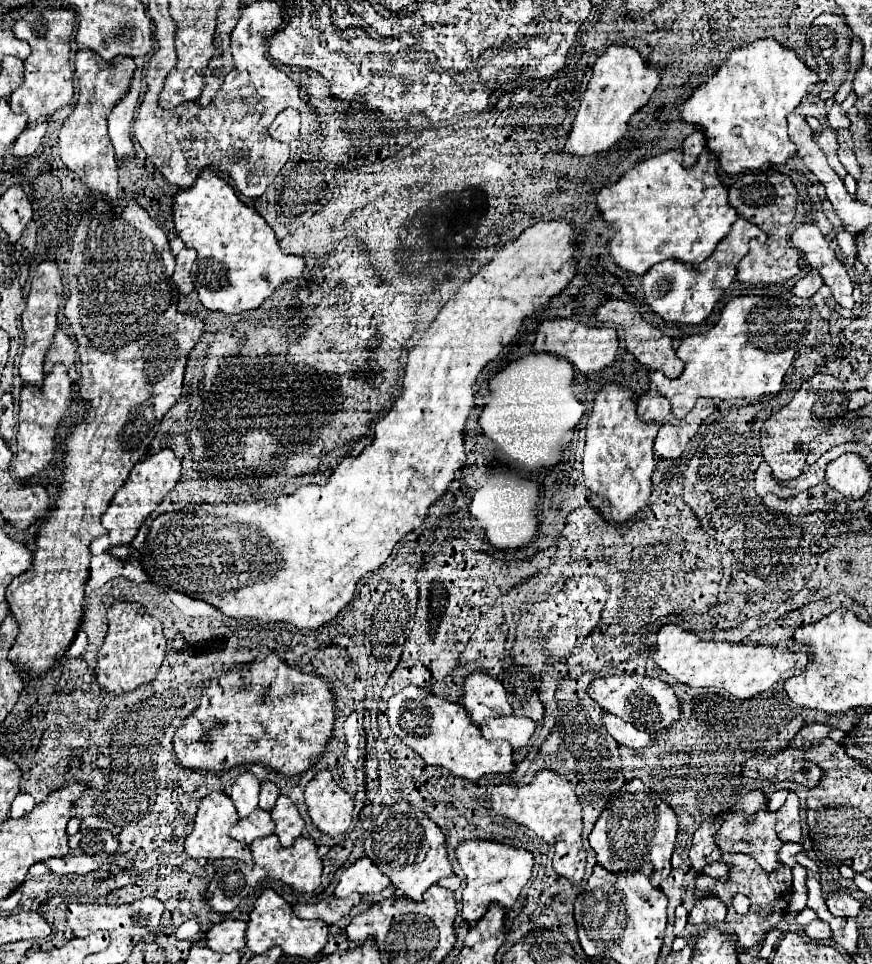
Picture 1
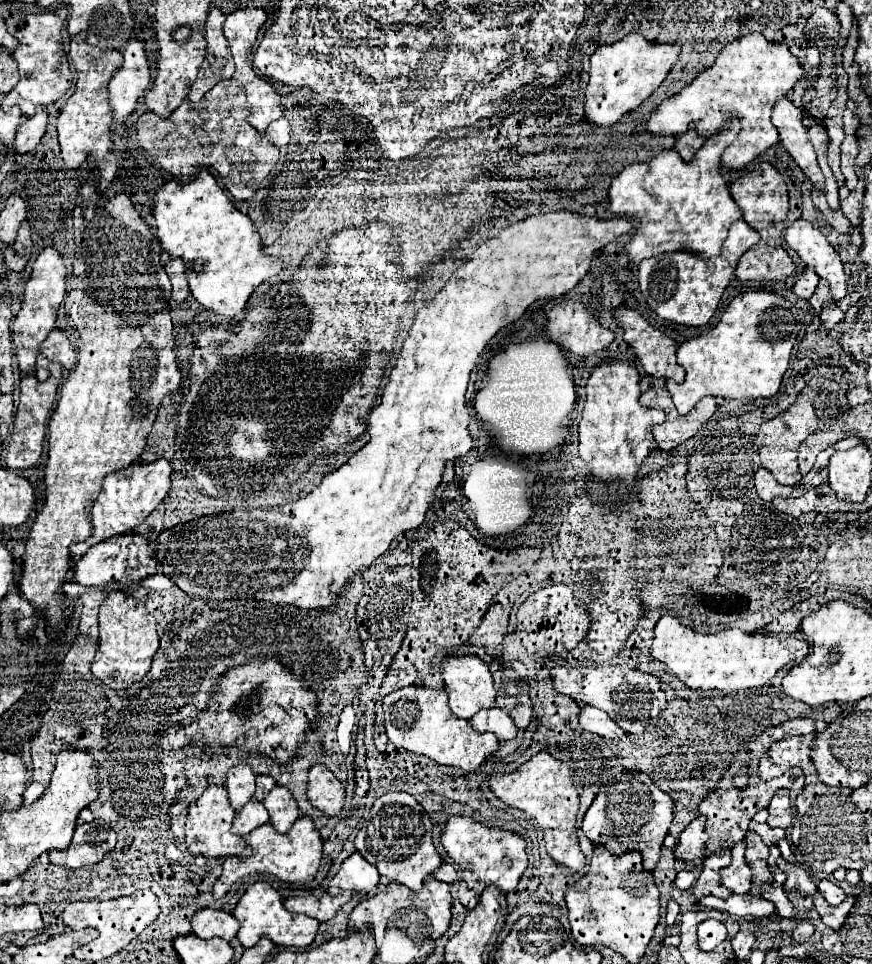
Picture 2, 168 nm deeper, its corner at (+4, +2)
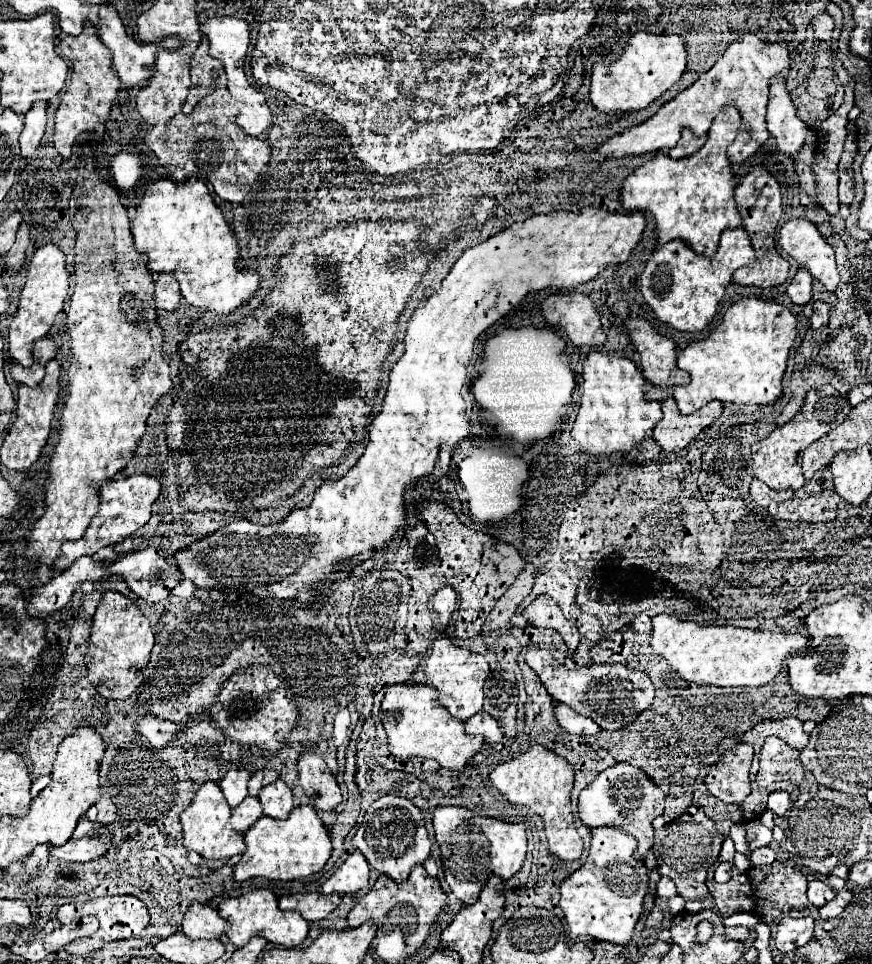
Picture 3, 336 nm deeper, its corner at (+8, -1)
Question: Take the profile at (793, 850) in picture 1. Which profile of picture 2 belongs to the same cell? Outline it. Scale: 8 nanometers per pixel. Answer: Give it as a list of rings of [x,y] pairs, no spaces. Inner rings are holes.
[[[754,820],[749,824],[749,830],[756,832],[768,846],[778,844],[778,840],[784,838],[784,830],[782,830],[782,828],[772,828],[772,826],[768,826],[768,824],[760,824]]]

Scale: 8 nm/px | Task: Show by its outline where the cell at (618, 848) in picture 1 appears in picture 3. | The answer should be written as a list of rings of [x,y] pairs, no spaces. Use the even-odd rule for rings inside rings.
[[[616,763],[614,767],[604,769],[582,793],[578,803],[580,821],[588,829],[596,827],[620,827],[620,831],[626,831],[628,835],[636,837],[636,859],[644,859],[646,853],[652,847],[652,821],[664,813],[664,793],[660,787],[652,783],[652,779],[638,767],[632,767],[630,763]]]

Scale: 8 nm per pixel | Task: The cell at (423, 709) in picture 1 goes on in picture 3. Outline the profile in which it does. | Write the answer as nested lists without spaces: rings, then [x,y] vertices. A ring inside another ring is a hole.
[[[394,685],[394,687],[390,687],[382,701],[380,719],[382,719],[382,725],[388,735],[390,753],[398,759],[426,757],[426,759],[438,761],[444,769],[462,771],[466,767],[468,759],[472,759],[484,745],[482,735],[466,735],[464,733],[464,723],[458,719],[452,719],[452,715],[438,703],[438,691],[434,691],[434,687],[430,687],[430,685]]]

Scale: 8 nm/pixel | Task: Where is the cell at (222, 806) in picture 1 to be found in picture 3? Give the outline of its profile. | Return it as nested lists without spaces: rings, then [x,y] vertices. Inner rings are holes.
[[[216,783],[202,785],[196,791],[192,803],[180,813],[184,829],[184,847],[188,851],[196,851],[204,859],[230,859],[234,855],[242,855],[246,851],[244,837],[230,827],[230,811],[232,809]]]

